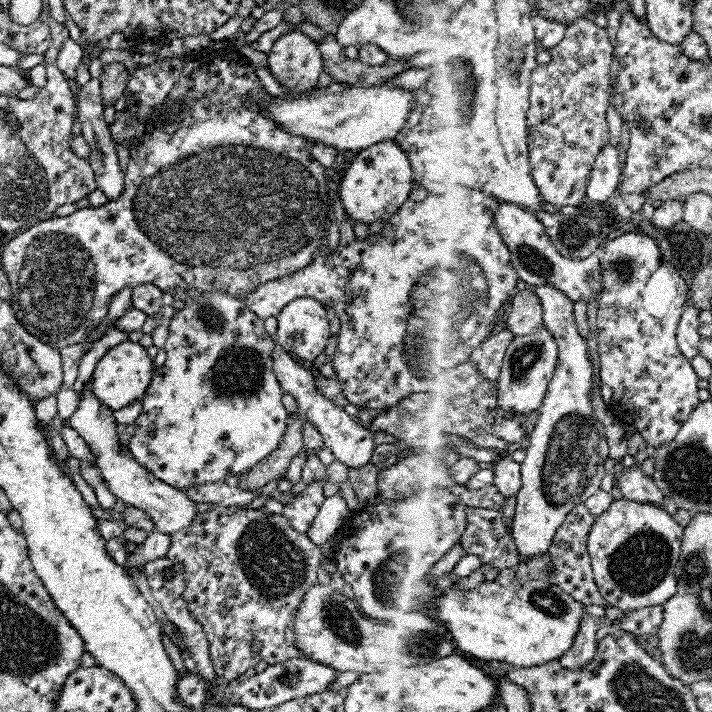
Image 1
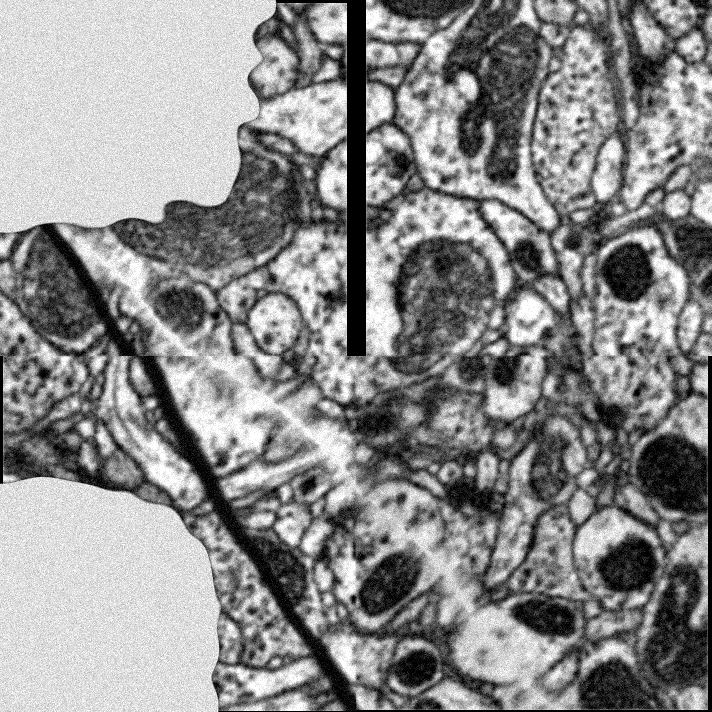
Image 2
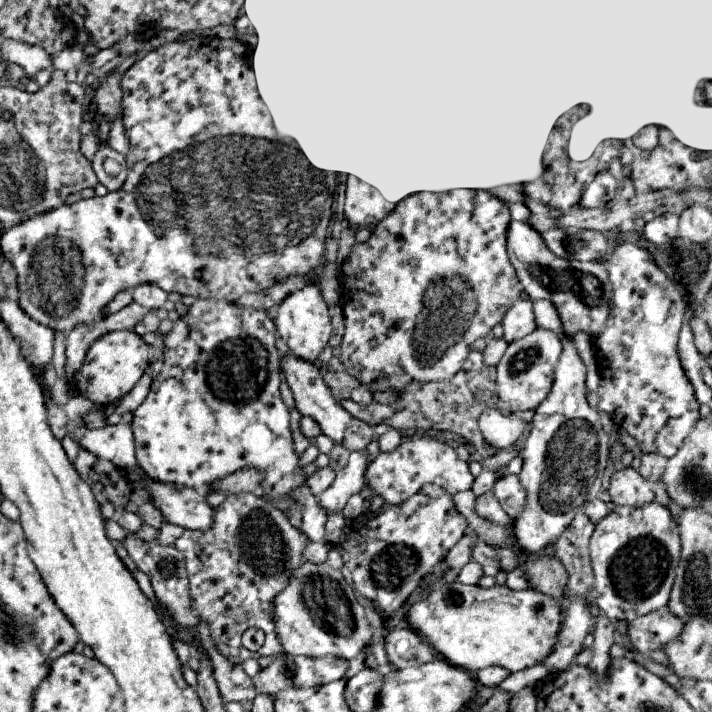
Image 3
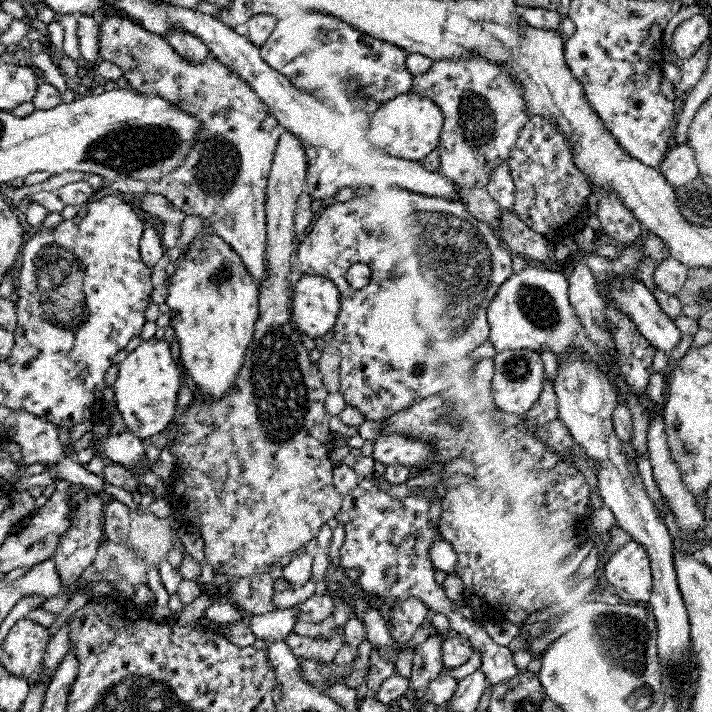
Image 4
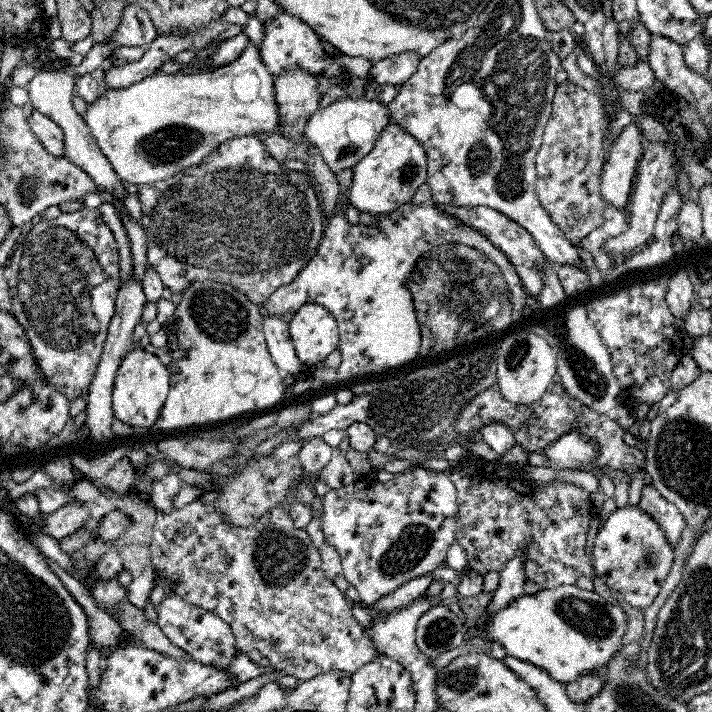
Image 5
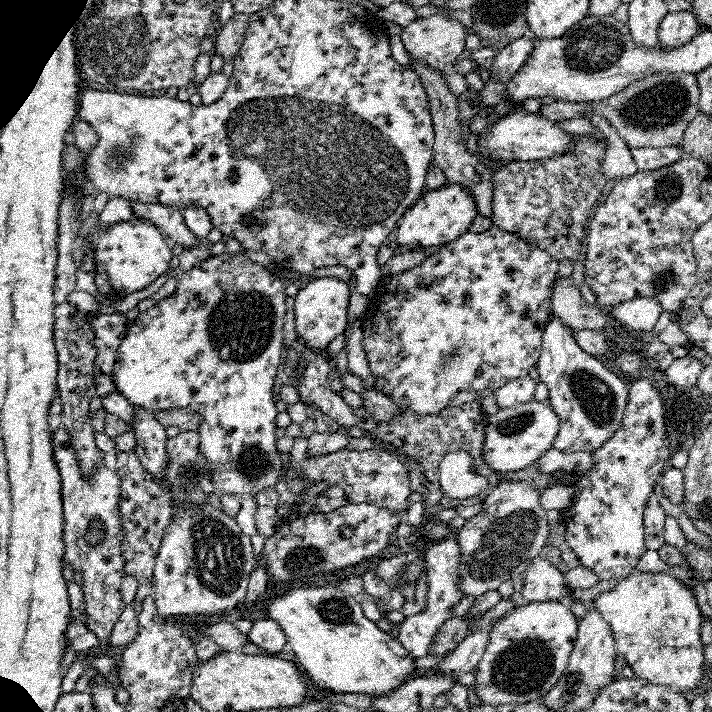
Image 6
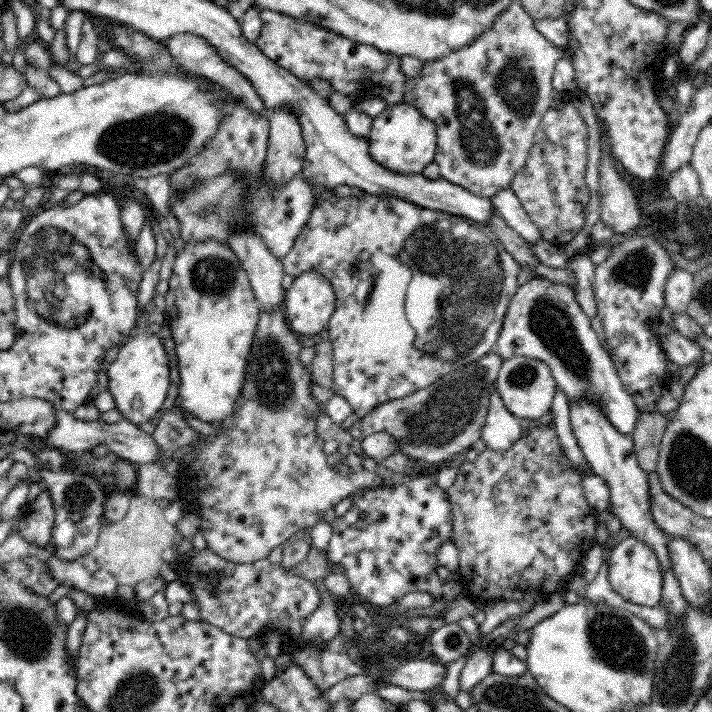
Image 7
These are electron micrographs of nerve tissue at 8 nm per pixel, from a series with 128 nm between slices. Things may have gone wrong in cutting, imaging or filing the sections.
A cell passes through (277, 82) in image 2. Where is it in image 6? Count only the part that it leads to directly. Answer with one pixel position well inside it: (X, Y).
(436, 42)

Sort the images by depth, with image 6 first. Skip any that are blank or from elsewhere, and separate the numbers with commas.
6, 3, 1, 2, 5, 7, 4

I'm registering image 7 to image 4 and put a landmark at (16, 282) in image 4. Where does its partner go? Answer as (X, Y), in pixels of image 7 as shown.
(12, 274)

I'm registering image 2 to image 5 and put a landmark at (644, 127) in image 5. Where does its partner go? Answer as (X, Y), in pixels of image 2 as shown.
(641, 111)

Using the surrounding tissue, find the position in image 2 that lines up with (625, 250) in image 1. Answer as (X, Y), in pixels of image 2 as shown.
(626, 253)

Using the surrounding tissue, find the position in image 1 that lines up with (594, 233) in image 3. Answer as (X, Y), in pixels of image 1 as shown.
(594, 225)

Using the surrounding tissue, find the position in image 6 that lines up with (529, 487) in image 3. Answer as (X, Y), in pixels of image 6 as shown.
(458, 548)

